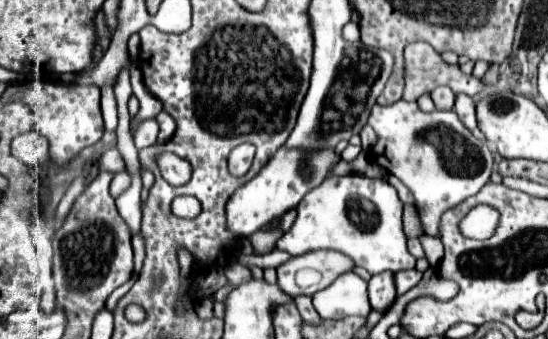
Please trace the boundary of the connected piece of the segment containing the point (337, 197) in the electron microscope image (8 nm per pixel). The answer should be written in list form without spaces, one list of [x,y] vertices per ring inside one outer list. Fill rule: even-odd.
[[[364,175],[328,177],[318,189],[312,189],[298,203],[298,217],[288,233],[284,233],[276,247],[290,255],[304,255],[318,249],[338,251],[364,267],[370,275],[384,271],[414,269],[416,259],[406,249],[406,235],[402,231],[402,201],[396,189],[382,179]]]

